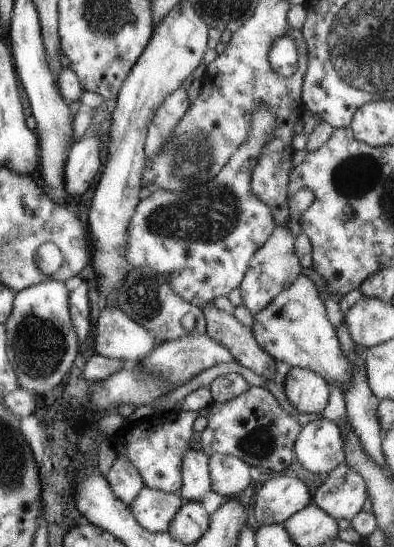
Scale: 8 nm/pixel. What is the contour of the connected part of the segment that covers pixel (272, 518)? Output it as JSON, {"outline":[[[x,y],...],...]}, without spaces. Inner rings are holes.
{"outline":[[[277,475],[262,480],[254,493],[255,518],[258,526],[282,524],[291,515],[312,503],[313,488],[308,480]]]}

